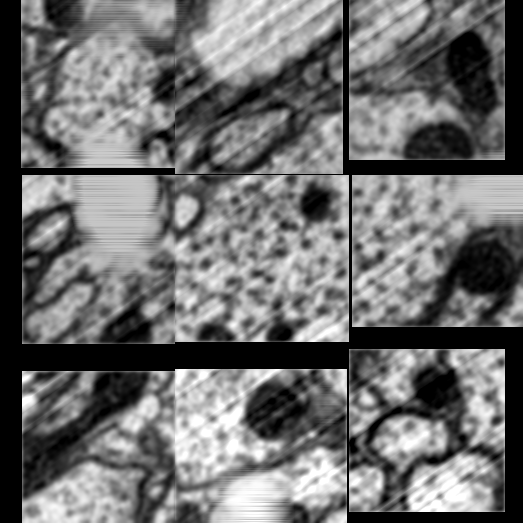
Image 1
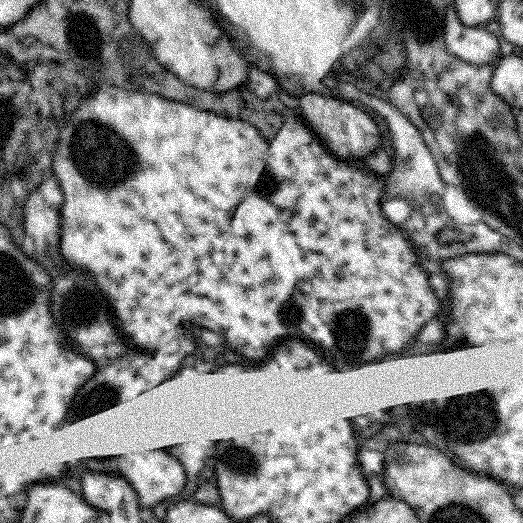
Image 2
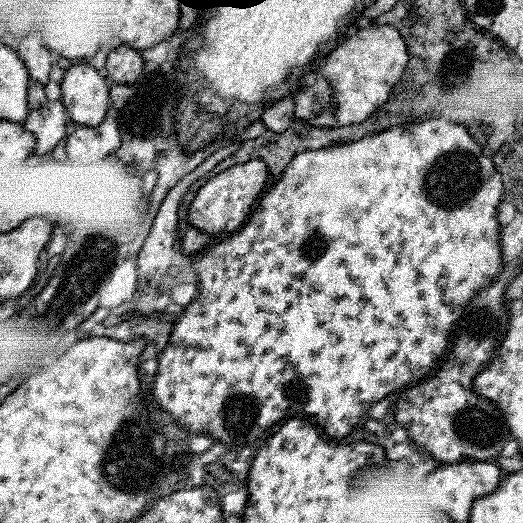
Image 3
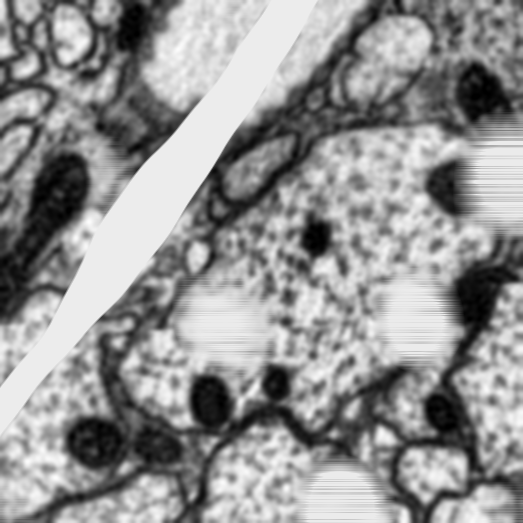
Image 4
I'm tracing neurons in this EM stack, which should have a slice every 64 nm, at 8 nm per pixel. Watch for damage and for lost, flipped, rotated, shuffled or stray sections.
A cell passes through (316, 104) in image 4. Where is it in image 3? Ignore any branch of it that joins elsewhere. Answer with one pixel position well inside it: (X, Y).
(281, 114)

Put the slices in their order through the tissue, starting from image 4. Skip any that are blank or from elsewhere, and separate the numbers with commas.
4, 1, 2, 3

